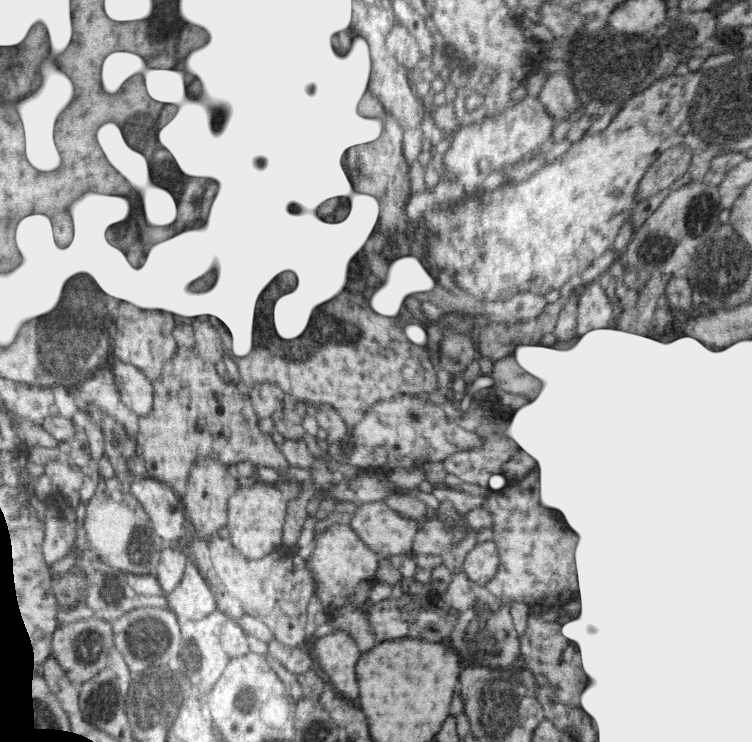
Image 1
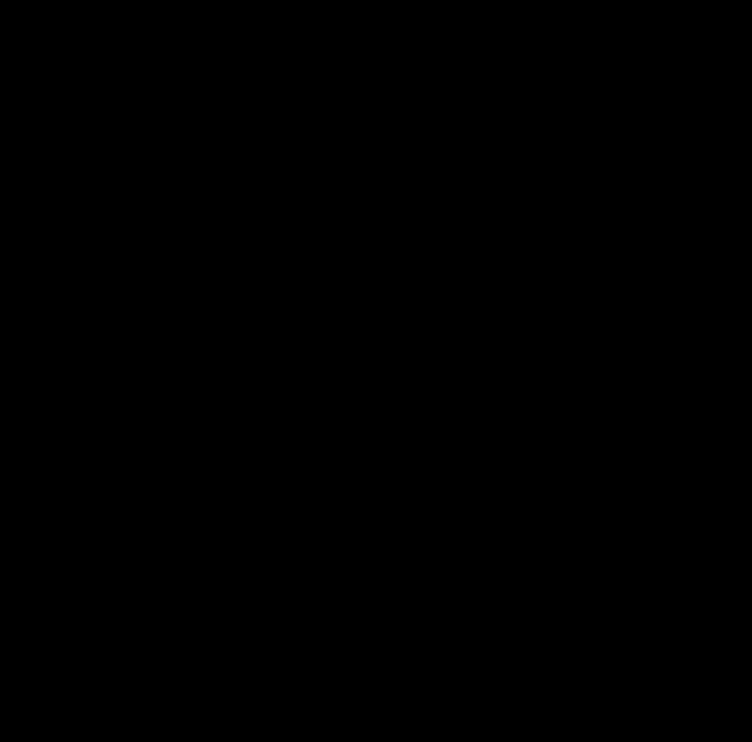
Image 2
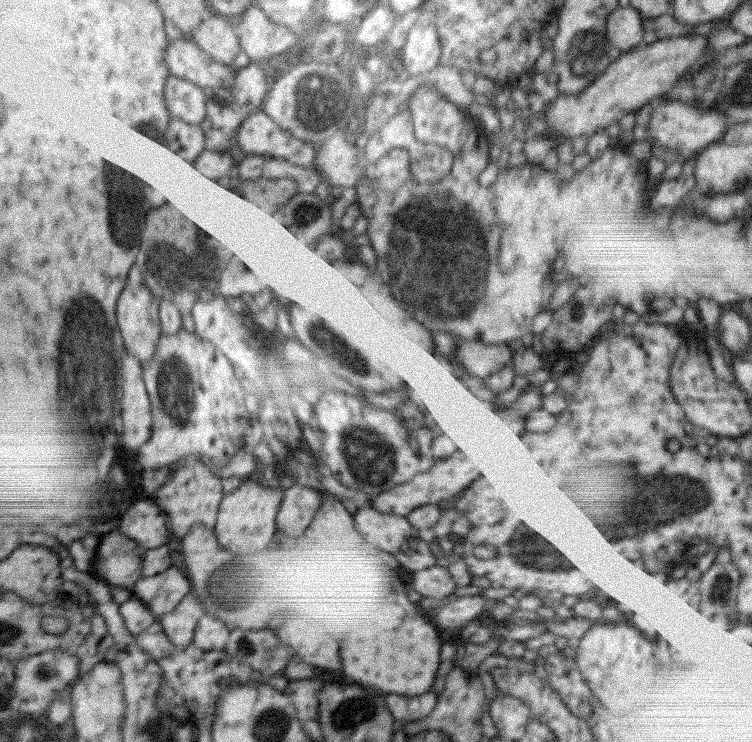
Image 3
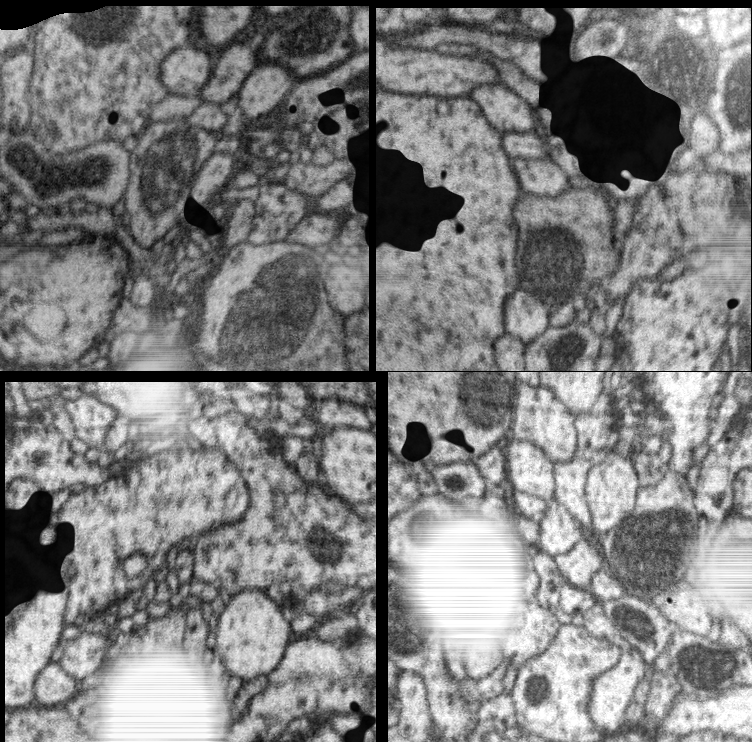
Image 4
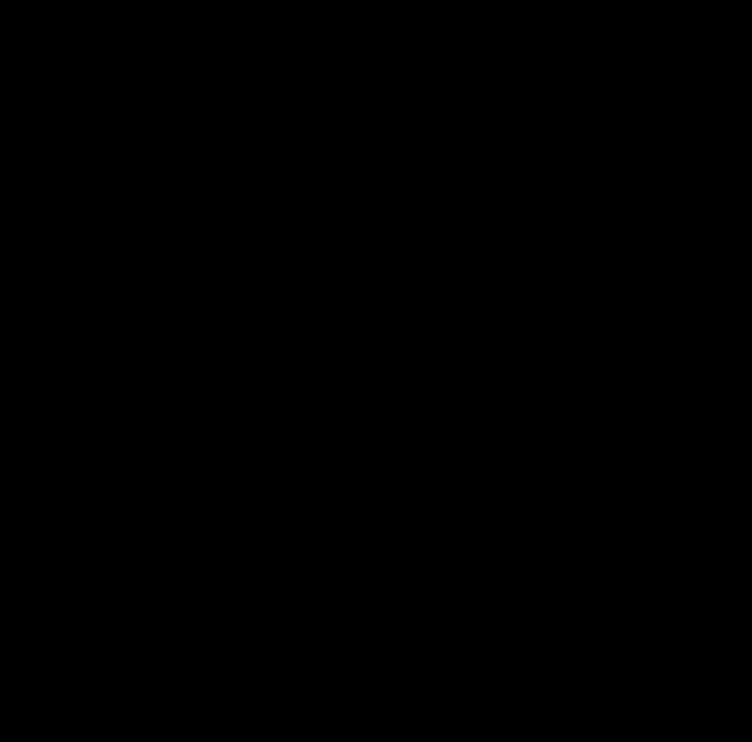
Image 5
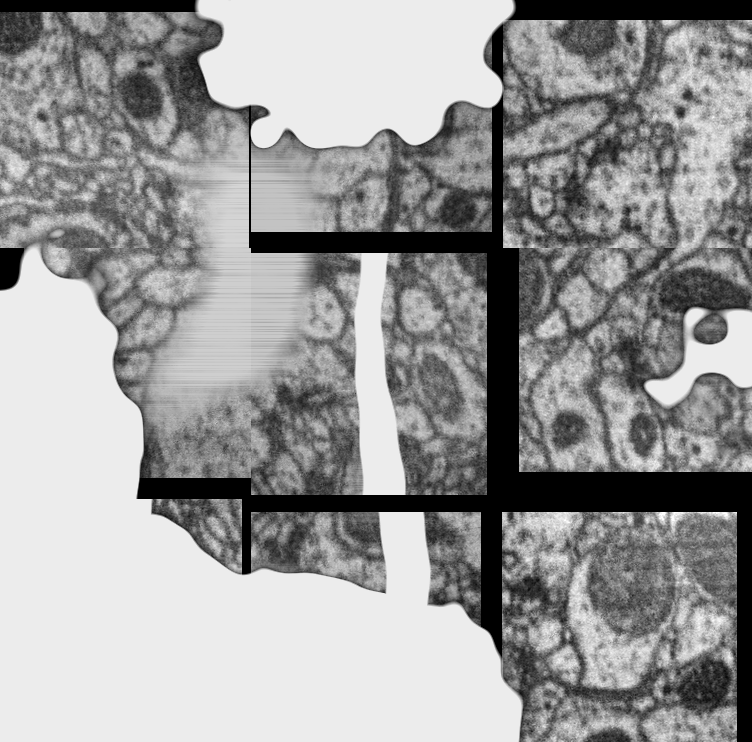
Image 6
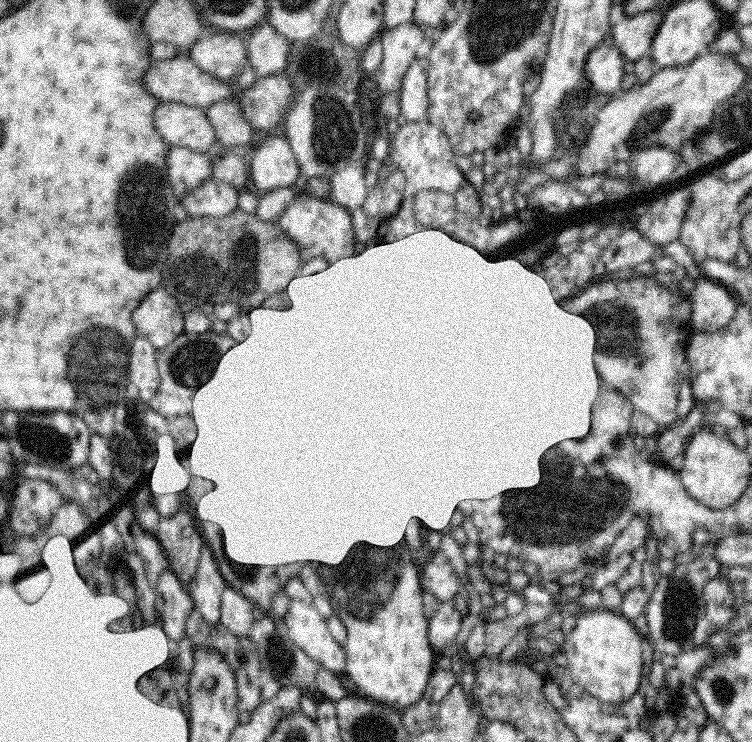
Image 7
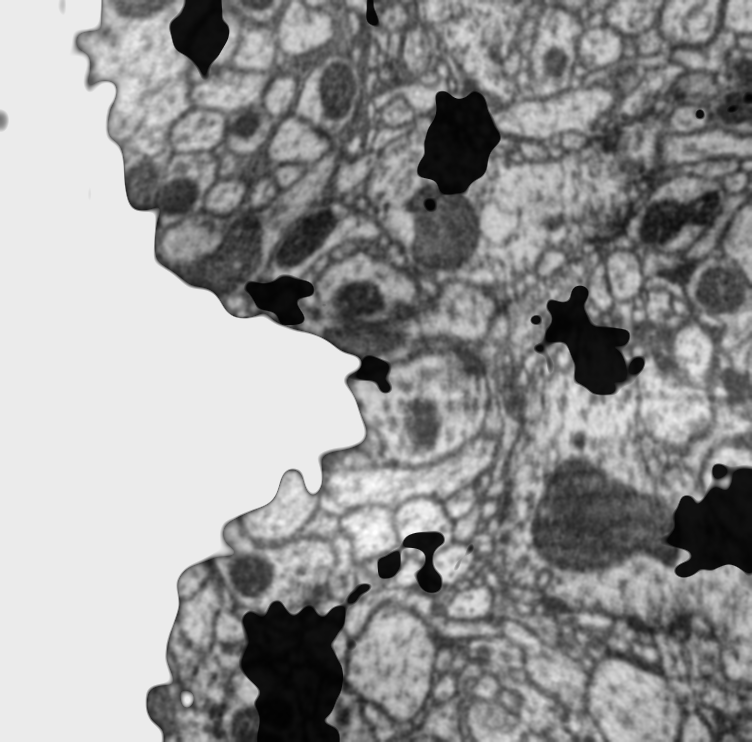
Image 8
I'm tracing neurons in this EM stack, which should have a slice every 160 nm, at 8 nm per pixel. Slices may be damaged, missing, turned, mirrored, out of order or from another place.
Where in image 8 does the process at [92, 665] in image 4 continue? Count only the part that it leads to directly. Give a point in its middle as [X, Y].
[448, 566]

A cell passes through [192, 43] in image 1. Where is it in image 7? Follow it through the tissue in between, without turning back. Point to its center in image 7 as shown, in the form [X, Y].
[173, 21]

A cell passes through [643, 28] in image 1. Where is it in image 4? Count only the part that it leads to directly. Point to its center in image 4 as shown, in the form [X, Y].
[184, 74]

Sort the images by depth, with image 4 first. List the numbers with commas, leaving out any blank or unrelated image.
4, 6, 7, 3, 8, 1

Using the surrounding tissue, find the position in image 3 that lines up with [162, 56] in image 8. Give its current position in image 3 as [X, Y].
[152, 10]

